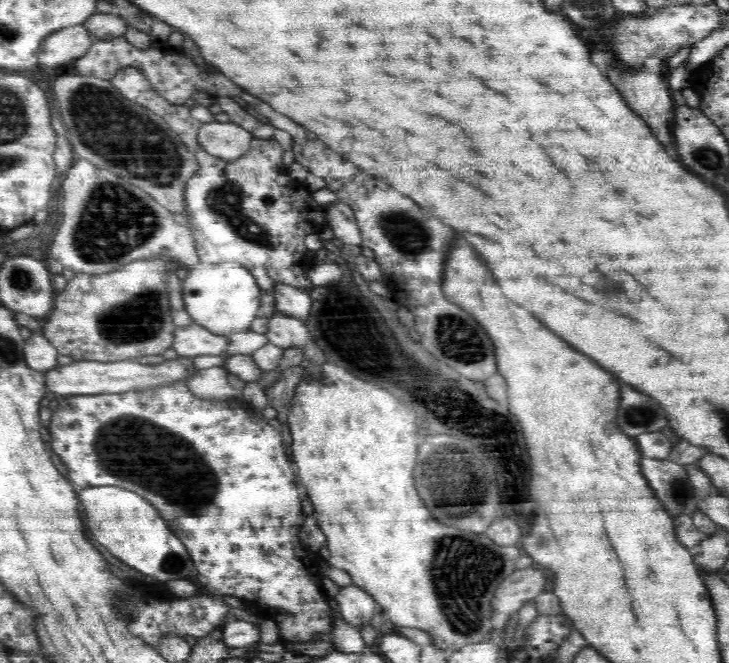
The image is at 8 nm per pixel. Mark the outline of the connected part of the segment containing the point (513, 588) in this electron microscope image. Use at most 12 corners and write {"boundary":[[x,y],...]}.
{"boundary":[[538,566],[516,569],[497,588],[492,612],[515,616],[546,590]]}

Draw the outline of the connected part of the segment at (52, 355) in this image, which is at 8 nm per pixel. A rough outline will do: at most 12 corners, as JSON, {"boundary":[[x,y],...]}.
{"boundary":[[41,333],[24,342],[28,366],[40,372],[59,366],[56,347]]}

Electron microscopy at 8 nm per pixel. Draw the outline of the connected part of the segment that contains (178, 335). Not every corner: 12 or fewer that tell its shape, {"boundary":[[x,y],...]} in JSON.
{"boundary":[[194,322],[174,330],[179,357],[221,356],[228,337]]}

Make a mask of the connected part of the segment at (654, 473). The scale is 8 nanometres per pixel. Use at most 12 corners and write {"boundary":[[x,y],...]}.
{"boundary":[[642,457],[640,470],[670,517],[699,512],[687,467]]}

